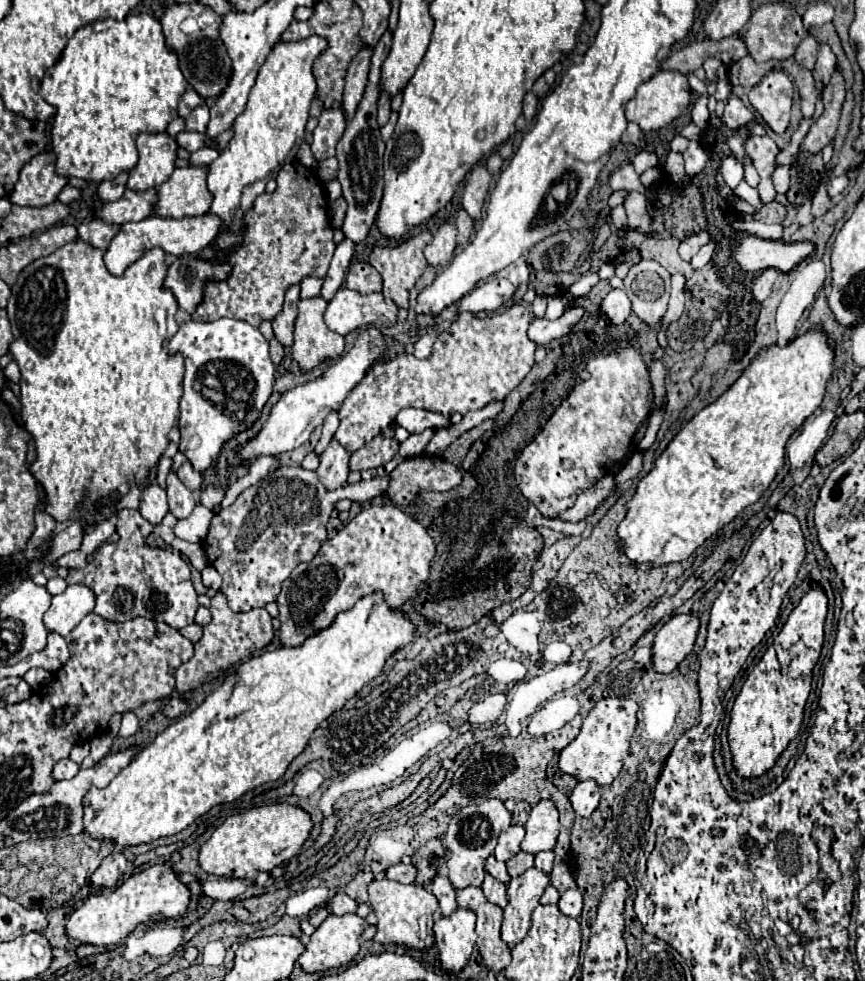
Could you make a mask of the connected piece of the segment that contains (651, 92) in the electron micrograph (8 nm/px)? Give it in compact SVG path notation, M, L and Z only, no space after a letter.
M658 71L650 81L642 83L636 91L636 97L626 103L626 119L640 125L642 131L656 131L672 123L690 103L690 85L686 75L674 71Z

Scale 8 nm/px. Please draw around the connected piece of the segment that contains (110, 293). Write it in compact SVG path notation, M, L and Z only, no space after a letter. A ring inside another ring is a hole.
M76 239L76 241L70 241L62 247L58 247L54 253L32 261L18 275L18 279L12 287L12 297L8 299L8 307L6 307L10 325L12 325L12 335L14 335L14 341L10 343L10 353L12 353L14 361L20 367L20 373L22 373L22 379L20 379L22 421L24 421L26 431L36 441L36 461L30 465L30 469L46 489L46 503L48 503L46 513L50 513L58 523L82 517L86 513L86 509L90 509L96 503L96 499L102 497L102 495L106 495L106 497L118 495L118 499L122 499L122 495L126 495L132 485L142 487L142 485L148 485L150 481L154 481L158 459L162 457L164 449L168 447L166 435L176 425L178 415L180 415L178 403L180 403L180 397L182 397L184 359L182 359L182 355L168 351L168 341L174 337L174 331L178 331L178 325L174 321L174 315L178 311L178 303L176 303L176 297L172 295L172 291L164 287L164 279L168 275L166 253L160 247L154 247L154 249L146 251L120 277L112 275L106 269L104 253L106 253L106 249L98 249L98 247L92 247L86 241ZM156 311L164 311L166 319L156 319Z

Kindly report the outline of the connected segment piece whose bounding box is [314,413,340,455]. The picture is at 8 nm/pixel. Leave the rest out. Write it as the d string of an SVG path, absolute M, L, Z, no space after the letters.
M334 413L334 415L328 415L326 417L326 423L322 425L322 437L320 437L320 441L318 441L318 445L316 445L316 455L320 455L324 449L326 449L326 445L332 441L332 437L334 437L334 433L338 431L338 427L340 427L340 419L338 419L338 415Z

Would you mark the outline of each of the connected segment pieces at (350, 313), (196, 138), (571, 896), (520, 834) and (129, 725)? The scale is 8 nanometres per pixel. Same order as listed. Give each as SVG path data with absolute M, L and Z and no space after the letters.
M340 287L328 303L324 321L332 331L348 335L350 331L362 327L390 325L396 321L396 315L396 303L392 299L386 299L382 293L362 295L358 291Z
M182 131L176 135L176 143L178 147L184 147L188 153L194 153L202 147L214 147L218 149L218 143L214 139L210 139L206 133L194 133L194 131Z
M568 889L566 893L562 893L558 907L568 917L580 917L580 913L582 913L582 893L578 889Z
M512 825L508 831L504 831L498 839L498 845L496 845L496 859L498 861L508 861L512 859L516 853L520 853L520 843L524 839L524 827L522 825Z
M126 711L122 713L122 727L120 727L120 737L130 737L138 731L140 727L140 721L138 717L132 713L132 711Z

